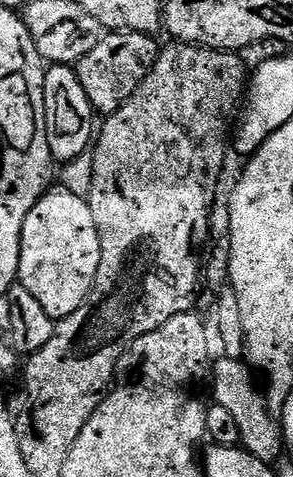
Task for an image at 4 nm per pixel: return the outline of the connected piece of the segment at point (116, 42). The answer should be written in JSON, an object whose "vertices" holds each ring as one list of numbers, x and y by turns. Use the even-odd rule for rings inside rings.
{"vertices":[[111,32,100,37,97,48,89,56,77,64,77,73,81,80,81,88,85,88,85,96,89,96,89,104,95,109,96,115,110,116,118,113,123,106,134,99,143,82,155,68,155,62,159,58,160,47,155,46,155,40,146,34,133,34,130,32]]}

